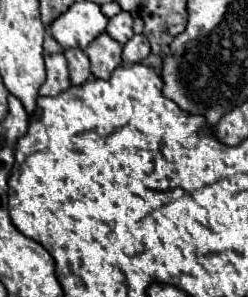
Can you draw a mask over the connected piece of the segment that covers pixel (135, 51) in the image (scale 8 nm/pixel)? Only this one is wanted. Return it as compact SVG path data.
M143 34L133 36L125 46L123 46L123 62L125 64L137 64L143 62L149 56L149 46L147 46L147 38L143 38Z

